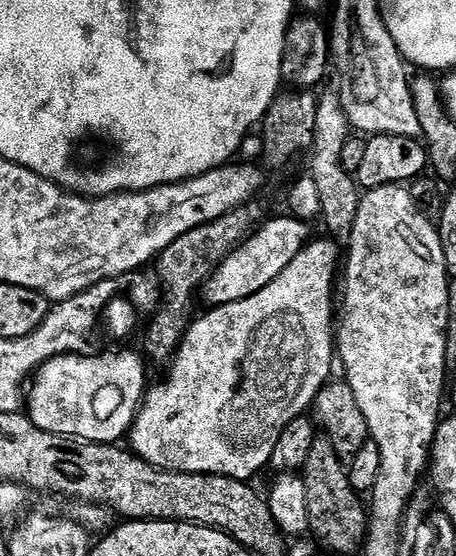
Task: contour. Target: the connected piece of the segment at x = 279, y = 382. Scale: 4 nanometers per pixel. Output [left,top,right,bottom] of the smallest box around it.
[127,239,339,481]

